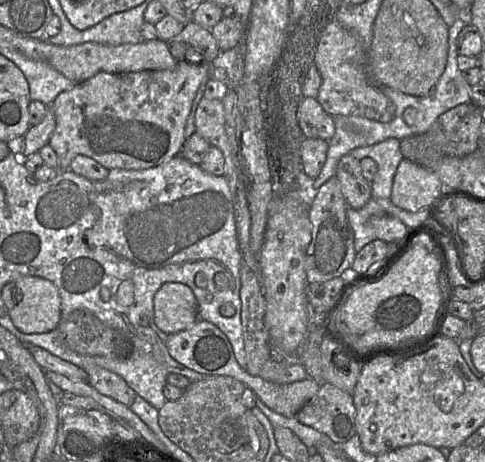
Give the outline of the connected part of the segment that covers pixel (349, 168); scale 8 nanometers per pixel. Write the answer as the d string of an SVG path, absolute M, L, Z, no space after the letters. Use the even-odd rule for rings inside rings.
M350 153L340 159L335 176L348 207L361 209L373 197L371 183L362 174L360 160Z

